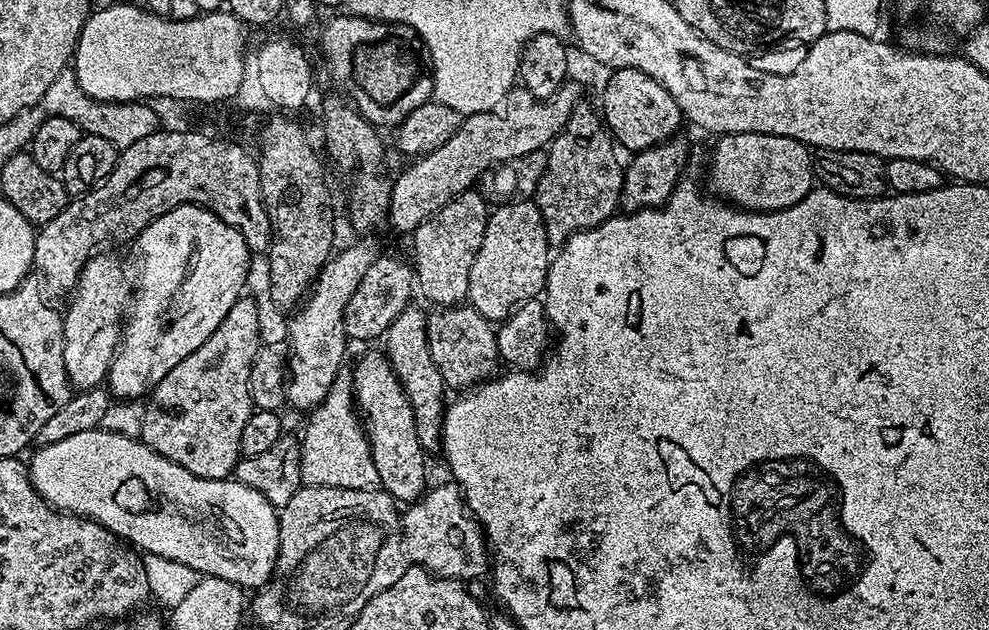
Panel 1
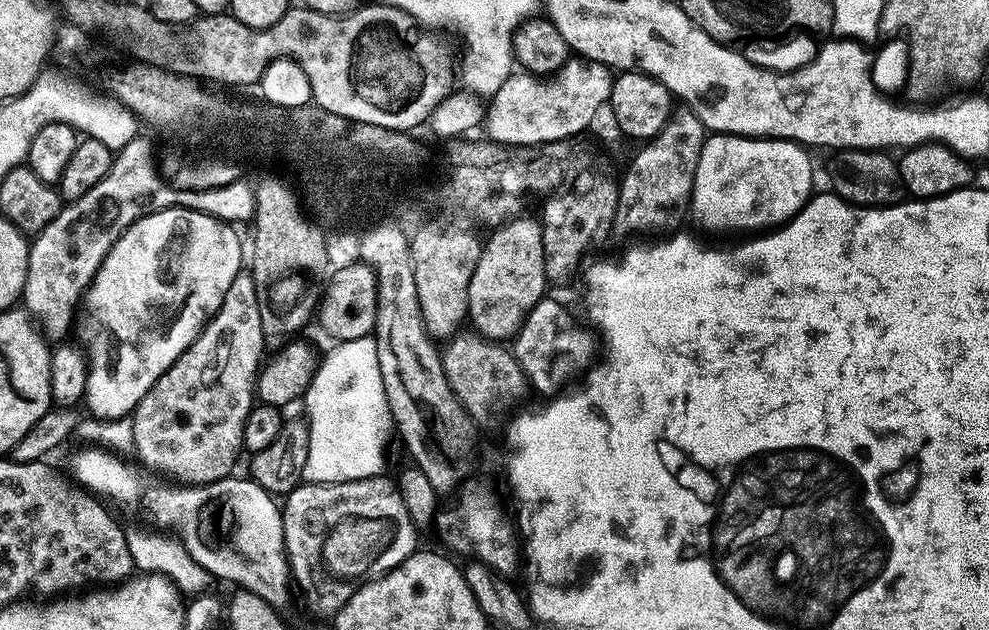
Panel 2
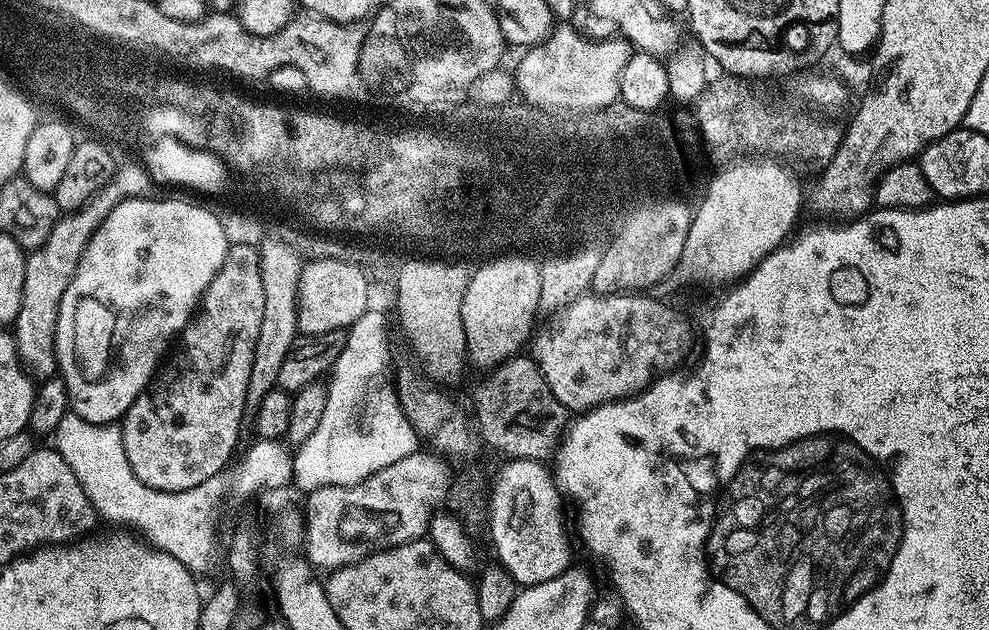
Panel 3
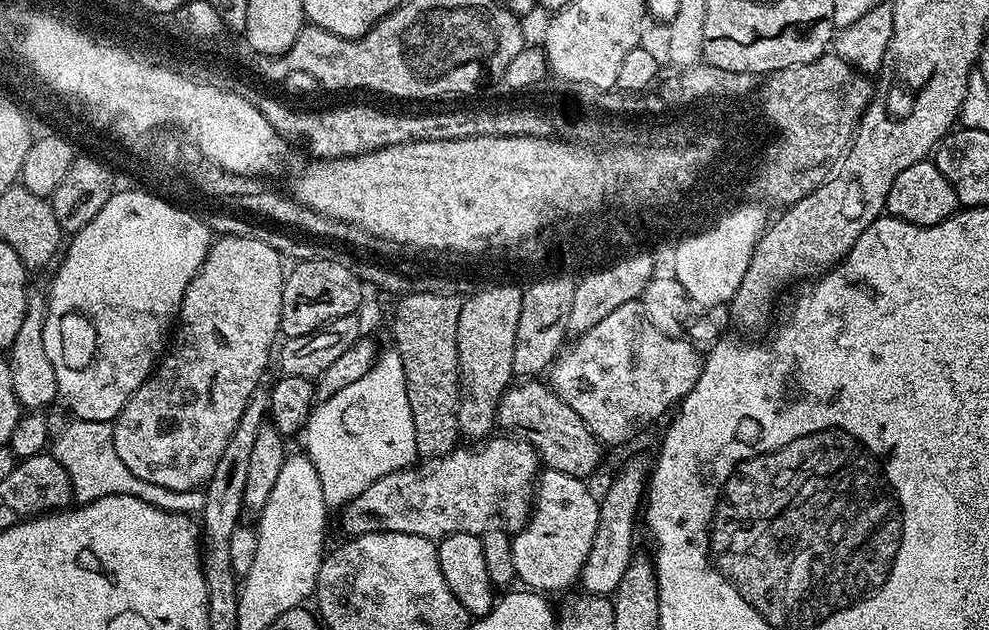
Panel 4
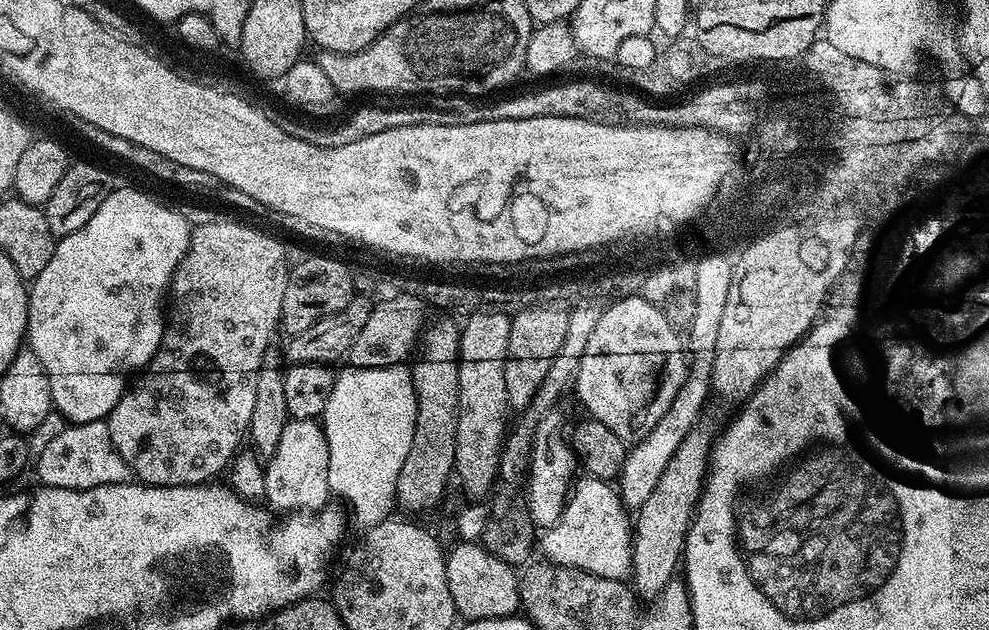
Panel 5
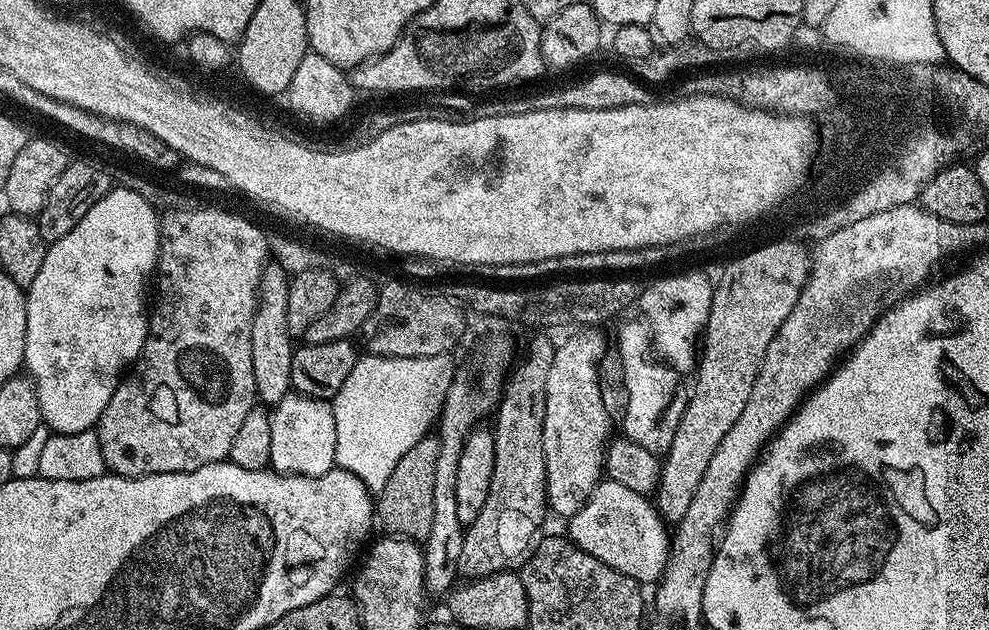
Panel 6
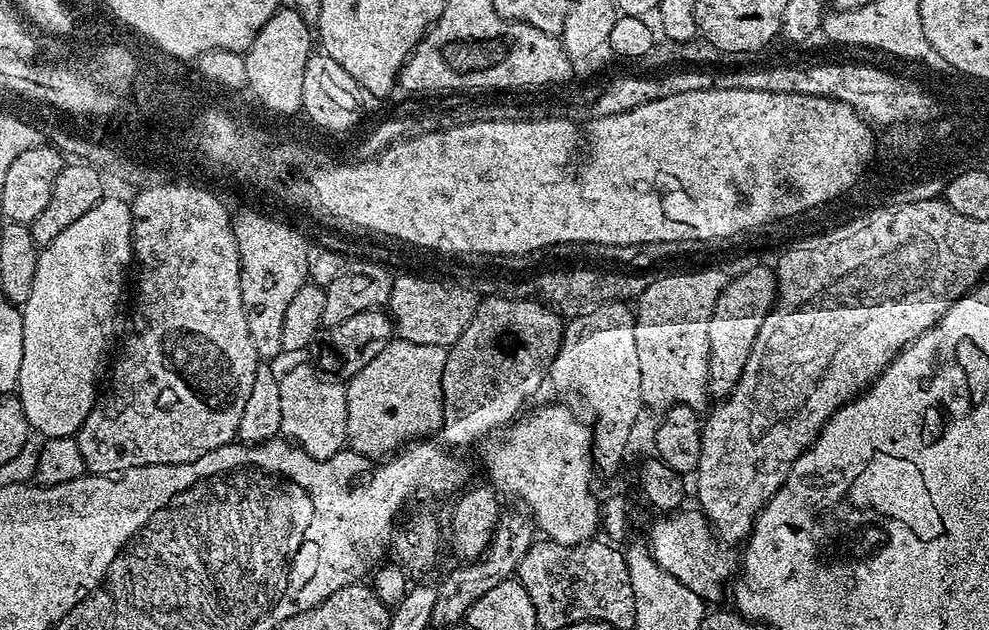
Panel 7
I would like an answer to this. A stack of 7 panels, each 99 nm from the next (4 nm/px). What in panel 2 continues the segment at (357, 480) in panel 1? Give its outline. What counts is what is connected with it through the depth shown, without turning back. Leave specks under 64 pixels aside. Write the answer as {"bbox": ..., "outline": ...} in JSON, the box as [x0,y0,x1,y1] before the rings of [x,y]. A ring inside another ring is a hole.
{"bbox":[302,336,394,484],"outline":[[[372,336],[353,340],[341,340],[331,345],[328,353],[316,365],[316,373],[307,392],[302,397],[302,405],[308,413],[308,433],[310,450],[306,454],[304,467],[305,484],[346,483],[371,476],[381,475],[384,469],[384,455],[388,452],[388,439],[394,436],[394,425],[390,406],[386,402],[386,390],[382,386],[382,370],[378,370],[376,342]]]}

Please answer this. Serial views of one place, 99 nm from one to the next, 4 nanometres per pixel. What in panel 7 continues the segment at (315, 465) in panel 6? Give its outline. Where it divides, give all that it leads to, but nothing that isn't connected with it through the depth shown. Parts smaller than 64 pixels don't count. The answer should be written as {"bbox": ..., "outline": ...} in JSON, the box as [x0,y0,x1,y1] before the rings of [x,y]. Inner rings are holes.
{"bbox":[279,364,347,461],"outline":[[[298,364],[279,377],[280,429],[297,447],[322,461],[345,447],[347,387],[339,379],[330,379],[318,371],[315,365],[309,364]]]}

